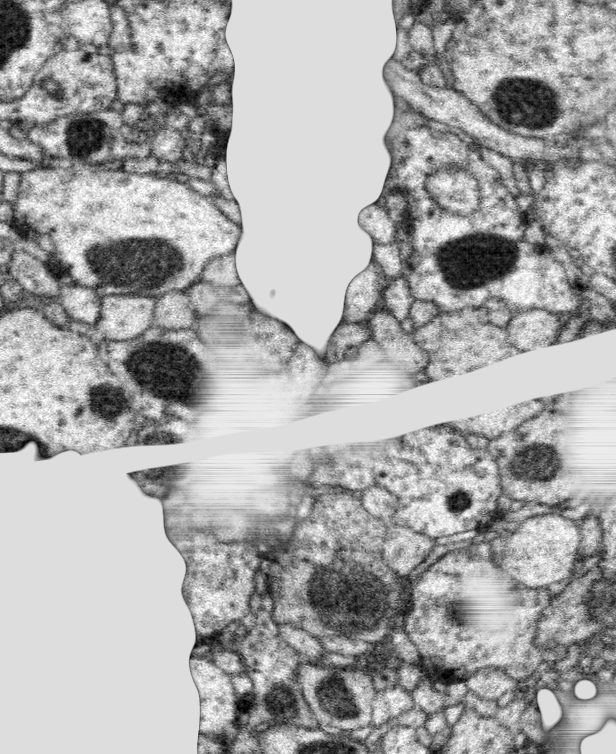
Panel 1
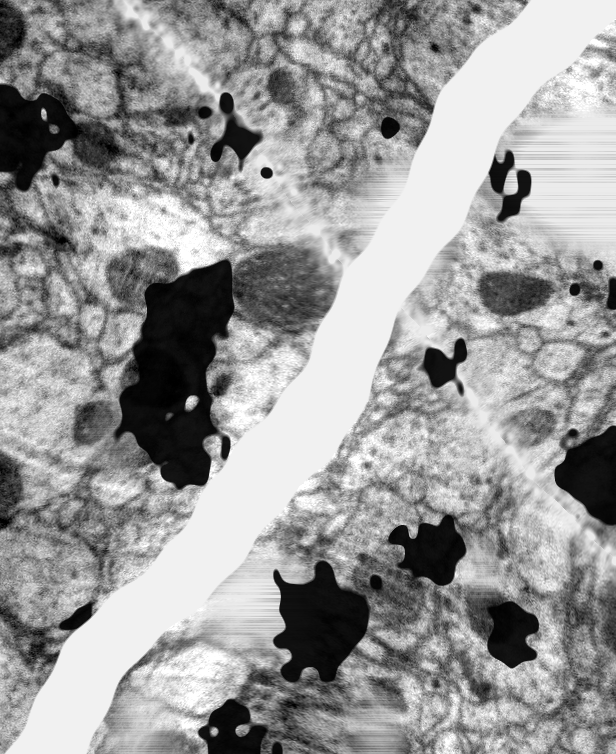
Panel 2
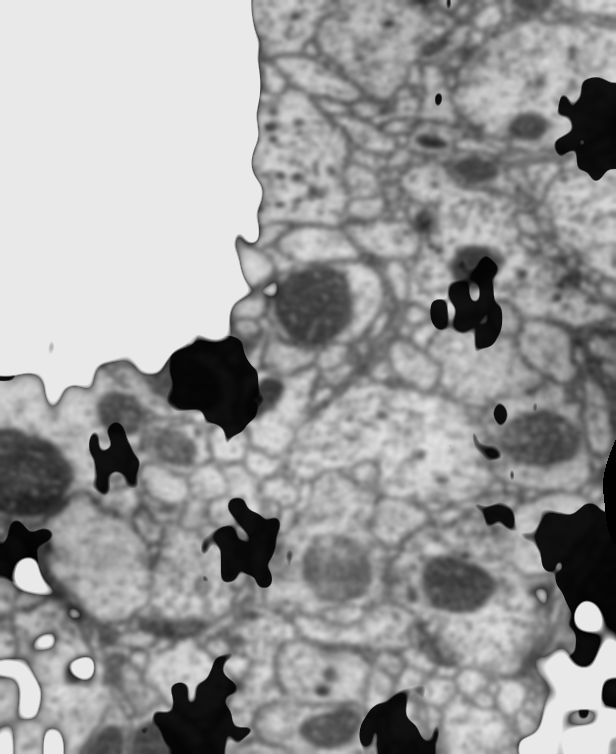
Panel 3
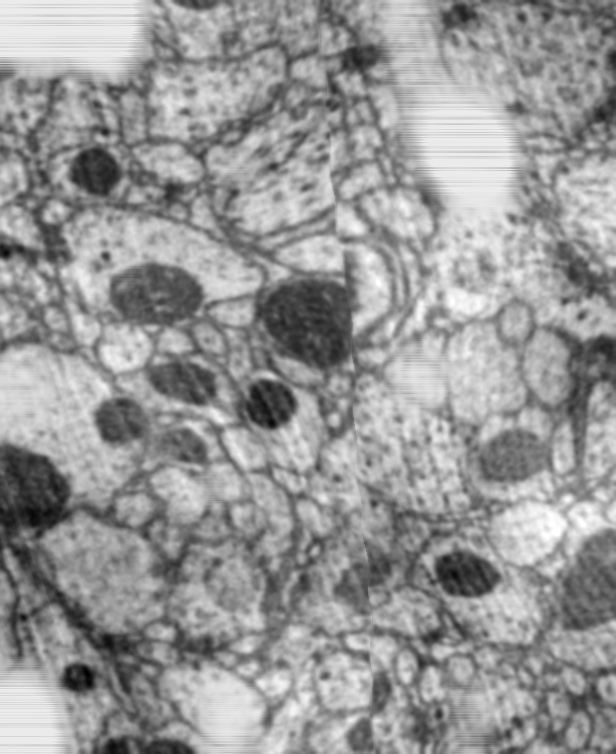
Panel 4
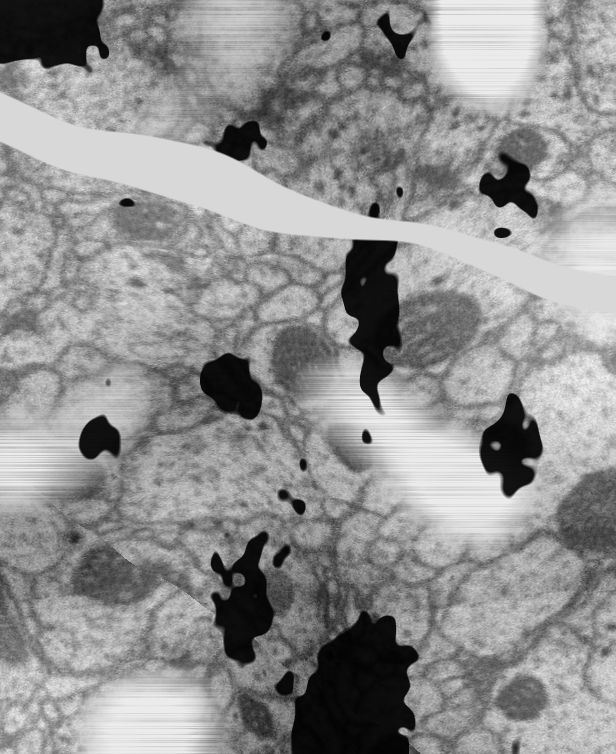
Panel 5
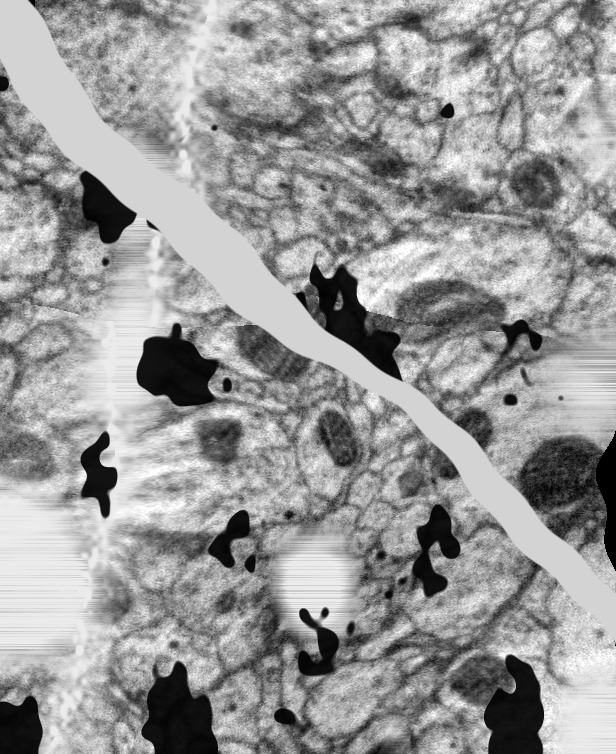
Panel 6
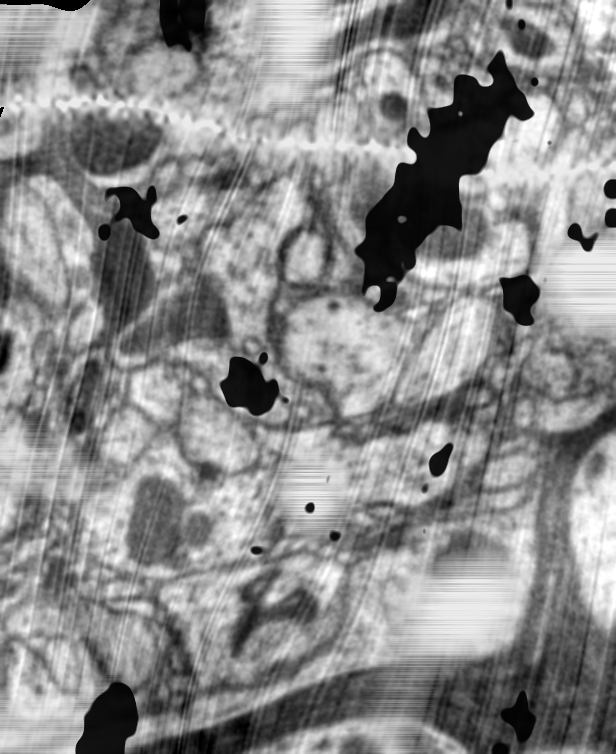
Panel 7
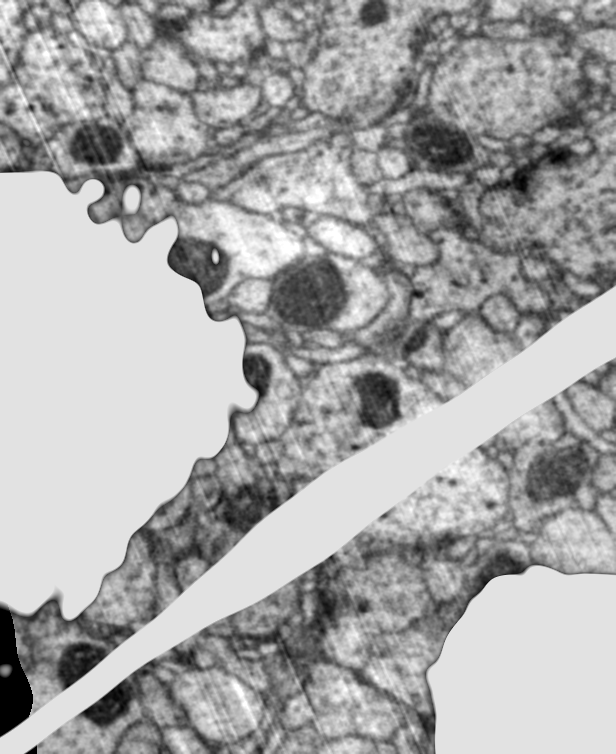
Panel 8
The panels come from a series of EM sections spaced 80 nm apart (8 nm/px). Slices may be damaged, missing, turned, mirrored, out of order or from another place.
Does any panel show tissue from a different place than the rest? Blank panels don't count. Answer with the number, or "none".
7

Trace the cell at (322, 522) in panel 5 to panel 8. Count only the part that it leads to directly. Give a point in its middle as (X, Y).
(350, 550)

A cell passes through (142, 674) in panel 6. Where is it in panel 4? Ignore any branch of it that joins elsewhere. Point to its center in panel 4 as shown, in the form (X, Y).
(413, 614)

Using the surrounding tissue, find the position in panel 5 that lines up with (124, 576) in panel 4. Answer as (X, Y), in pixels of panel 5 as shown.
(495, 599)

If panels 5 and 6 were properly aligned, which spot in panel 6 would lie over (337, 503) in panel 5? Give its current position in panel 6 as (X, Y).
(325, 497)

